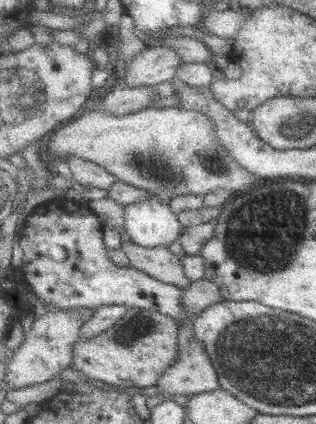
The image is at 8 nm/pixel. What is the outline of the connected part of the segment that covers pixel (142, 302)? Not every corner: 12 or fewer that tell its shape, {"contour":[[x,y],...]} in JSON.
{"contour":[[90,203],[26,216],[20,270],[61,309],[123,304],[186,325],[184,289],[112,260]]}

